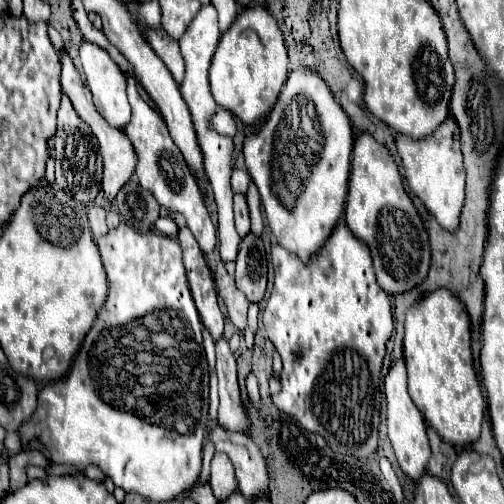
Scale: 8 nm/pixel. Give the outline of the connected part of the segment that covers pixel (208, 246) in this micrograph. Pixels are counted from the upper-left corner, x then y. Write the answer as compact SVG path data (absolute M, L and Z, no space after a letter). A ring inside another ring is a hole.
M132 76L128 78L128 100L132 106L132 120L124 128L124 134L130 138L132 146L136 148L136 154L138 154L136 176L140 180L140 186L150 190L160 206L166 206L168 210L182 214L186 218L190 232L198 240L202 252L212 252L214 244L216 244L216 228L214 228L210 214L204 206L198 182L192 176L182 152L170 138L166 122L146 100L142 100L142 96L136 90L136 80Z

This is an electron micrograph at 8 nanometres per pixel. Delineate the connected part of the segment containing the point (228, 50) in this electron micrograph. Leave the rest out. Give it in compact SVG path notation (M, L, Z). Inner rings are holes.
M246 8L238 14L226 34L220 38L216 54L210 66L210 88L218 106L232 112L246 126L260 118L266 118L274 108L278 94L288 78L288 56L284 46L284 36L270 16L270 12L260 8Z

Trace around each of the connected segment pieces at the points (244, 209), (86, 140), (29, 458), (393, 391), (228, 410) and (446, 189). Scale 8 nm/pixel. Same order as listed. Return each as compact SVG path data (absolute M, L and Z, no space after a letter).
M234 194L234 222L236 222L236 232L244 238L250 232L248 204L246 204L244 194Z
M62 94L62 104L58 108L58 130L54 136L54 160L56 160L56 186L72 196L76 196L82 204L92 204L96 194L100 192L102 180L102 156L98 154L98 140L84 124L84 120L76 114L70 98Z
M24 450L24 452L18 452L10 460L10 490L18 490L18 488L22 488L28 482L26 468L30 464L40 464L42 468L46 468L48 466L48 460L44 458L44 454L40 450Z
M402 358L396 360L394 366L390 368L384 380L384 392L386 392L386 402L388 402L388 438L392 442L392 448L394 448L394 454L402 472L416 482L426 472L426 464L430 460L430 446L426 438L424 416L420 416L420 410L416 410L406 390L406 364Z
M220 338L216 342L216 374L218 374L218 422L232 432L250 434L250 418L240 398L240 386L236 378L236 360L228 348L228 342Z
M450 116L440 128L422 140L414 140L408 136L396 136L398 154L404 166L404 178L408 188L424 202L428 212L438 220L438 224L448 230L456 232L460 224L460 212L464 206L464 166L462 166L462 152L460 152L460 134L454 118Z

